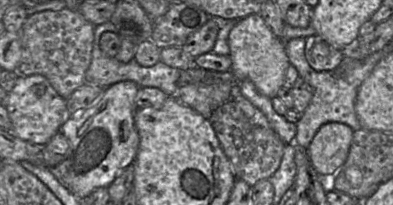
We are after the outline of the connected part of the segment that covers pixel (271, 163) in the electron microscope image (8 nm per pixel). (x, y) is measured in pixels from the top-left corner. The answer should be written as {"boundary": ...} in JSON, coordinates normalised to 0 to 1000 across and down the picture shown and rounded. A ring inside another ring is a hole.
{"boundary":[[[585,483],[552,527],[532,590],[583,771],[603,873],[639,912],[656,883],[684,873],[710,820],[728,702],[692,629],[644,605],[616,546],[598,488]]]}

